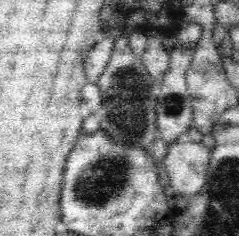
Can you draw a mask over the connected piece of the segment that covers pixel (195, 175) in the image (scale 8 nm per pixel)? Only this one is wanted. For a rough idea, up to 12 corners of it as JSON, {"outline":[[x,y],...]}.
{"outline":[[186,136],[163,168],[175,195],[205,185],[211,149]]}

